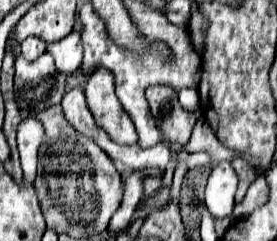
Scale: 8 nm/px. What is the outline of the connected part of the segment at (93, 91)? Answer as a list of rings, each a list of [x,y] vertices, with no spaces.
[[[96,69],[86,85],[86,101],[96,119],[96,123],[114,139],[118,145],[136,145],[138,135],[132,119],[122,109],[116,93],[114,93],[114,77],[106,69]]]

